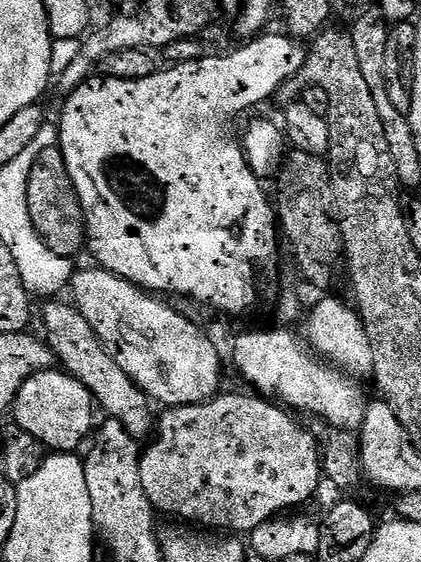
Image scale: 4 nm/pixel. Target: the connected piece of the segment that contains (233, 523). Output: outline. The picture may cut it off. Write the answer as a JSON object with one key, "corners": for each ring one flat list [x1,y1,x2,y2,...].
{"corners":[[221,393,214,399,209,399,206,403,196,403,194,406,174,407,165,410,164,416,159,416,158,430,154,438,143,448,140,456,140,476,142,477,142,489,146,489,146,497,150,505,161,516,173,515,173,520,183,521,188,525,199,525,204,529,215,529,220,533,240,533,244,531,251,533,264,523,270,523,281,513,288,513,291,507,300,507,322,484,322,468,320,465,320,450,316,441,316,436,311,430,308,431,300,423,295,423,283,406,261,397,259,394,252,395,227,395]]}

